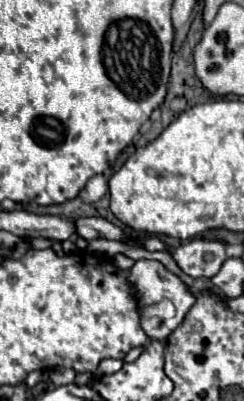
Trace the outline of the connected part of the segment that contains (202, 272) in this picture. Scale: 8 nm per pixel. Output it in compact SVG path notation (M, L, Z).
M195 239L189 241L181 247L177 247L173 253L175 263L179 269L189 275L189 277L207 277L211 279L213 275L219 273L221 265L225 263L225 243L219 241L203 241Z

